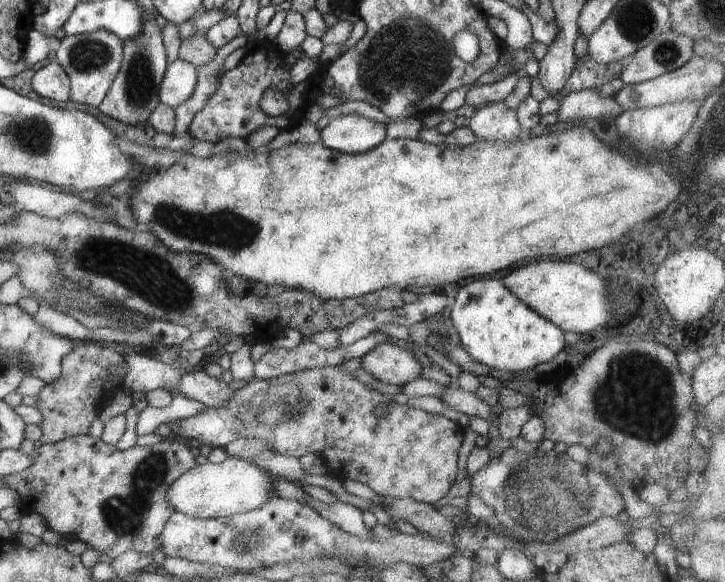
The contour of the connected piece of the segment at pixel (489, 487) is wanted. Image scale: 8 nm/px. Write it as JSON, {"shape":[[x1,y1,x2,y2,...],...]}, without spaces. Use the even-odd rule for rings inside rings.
{"shape":[[509,447,487,459,476,472,469,474,469,493,478,496,484,504,493,508,502,528,511,532,515,538,524,542,551,542,565,534,575,532,577,528,603,517,614,517,624,510,621,493,611,488,607,477,593,468,587,468,571,460,567,453,534,451,524,452]]}

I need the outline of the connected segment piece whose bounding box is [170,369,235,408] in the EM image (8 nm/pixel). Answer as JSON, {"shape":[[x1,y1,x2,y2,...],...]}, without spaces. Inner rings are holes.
{"shape":[[199,369,182,373,177,386,170,390,172,396,181,394,209,408,227,406,227,400,233,396,233,392,235,390,231,390,227,383,218,378,209,377]]}

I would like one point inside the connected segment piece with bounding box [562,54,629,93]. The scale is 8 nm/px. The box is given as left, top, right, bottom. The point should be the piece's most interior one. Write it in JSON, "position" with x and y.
{"position":[586,74]}

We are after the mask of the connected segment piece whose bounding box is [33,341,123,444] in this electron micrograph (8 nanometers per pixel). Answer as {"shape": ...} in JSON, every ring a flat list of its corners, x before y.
{"shape":[[91,341,75,342,75,348,61,360,58,379,44,385,37,393,37,401,33,406,43,416,37,424,41,430,38,438,40,444,54,443,67,436,87,435,92,420,122,388,120,384,107,383,107,367,117,366,121,362,123,357,112,348,101,347]]}

